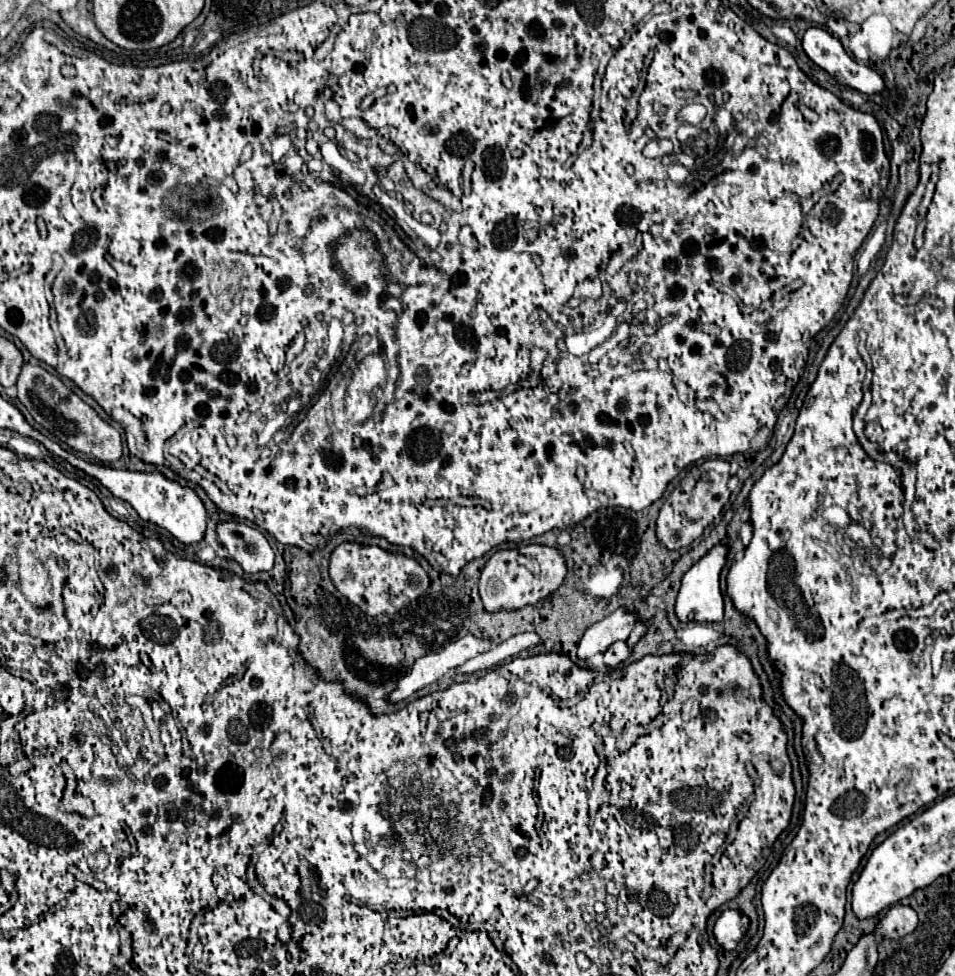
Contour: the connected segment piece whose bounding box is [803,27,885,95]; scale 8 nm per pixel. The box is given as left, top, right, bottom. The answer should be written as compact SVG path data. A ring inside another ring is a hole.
M809 27L803 35L803 49L807 57L825 69L841 85L847 85L859 93L875 95L883 91L883 79L873 69L853 61L837 37L823 27Z

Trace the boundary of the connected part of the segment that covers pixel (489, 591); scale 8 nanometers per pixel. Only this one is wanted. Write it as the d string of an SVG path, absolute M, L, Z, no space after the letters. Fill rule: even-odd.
M531 543L517 549L501 549L501 551L495 551L485 563L481 571L481 581L479 581L479 593L487 611L519 609L525 605L533 605L539 599L551 595L563 583L565 573L567 573L567 561L557 547ZM523 557L529 557L535 561L535 571L527 567Z

